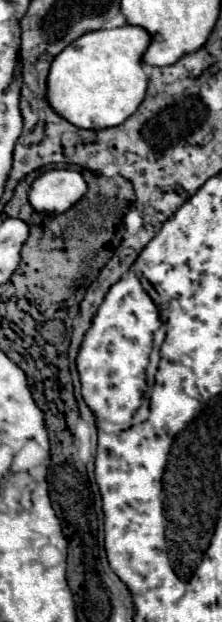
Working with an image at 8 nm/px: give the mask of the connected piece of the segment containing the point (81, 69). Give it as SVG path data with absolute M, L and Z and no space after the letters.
M120 26L112 30L94 30L90 34L82 34L78 42L66 46L66 50L62 50L62 54L58 54L58 58L54 58L54 62L50 64L50 74L46 80L46 98L52 110L70 124L84 130L98 130L122 124L130 114L134 114L134 110L146 96L148 76L142 66L142 54L146 52L148 44L150 34L140 26Z

